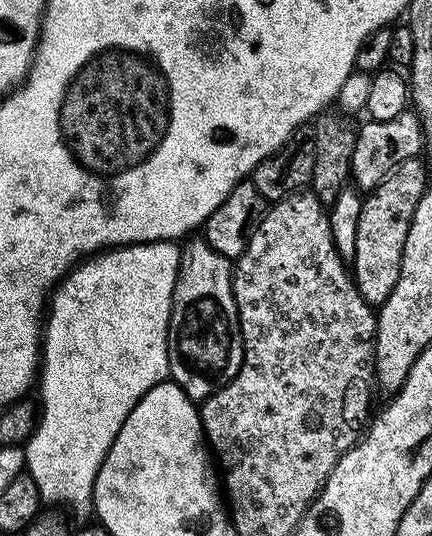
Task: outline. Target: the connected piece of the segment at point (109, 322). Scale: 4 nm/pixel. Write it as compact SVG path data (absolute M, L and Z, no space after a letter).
M156 244L150 245L146 247L144 250L129 250L126 256L121 256L118 260L113 260L110 264L105 264L101 268L101 264L97 261L97 258L91 258L87 264L86 262L81 262L76 265L64 277L63 283L52 293L51 296L51 303L48 305L47 308L47 319L44 321L43 324L43 347L41 350L41 355L39 357L39 388L41 384L41 412L39 408L39 419L36 421L33 434L29 437L27 443L24 445L23 448L23 464L24 467L27 469L27 475L30 480L32 480L33 485L37 487L37 495L41 497L42 501L46 505L49 504L66 504L69 508L74 508L77 512L85 512L90 511L92 502L93 502L93 487L95 486L95 482L97 481L97 475L99 474L99 470L103 466L103 462L107 458L107 454L111 450L111 446L115 442L115 438L119 434L119 430L123 426L125 422L127 422L127 418L131 414L133 410L135 410L135 406L137 405L143 397L148 395L153 388L159 386L160 384L166 383L170 379L169 375L169 319L171 318L171 314L173 313L173 295L175 294L175 286L177 285L177 277L179 275L179 256L178 253L175 251L172 252L172 247L169 247L165 244Z

